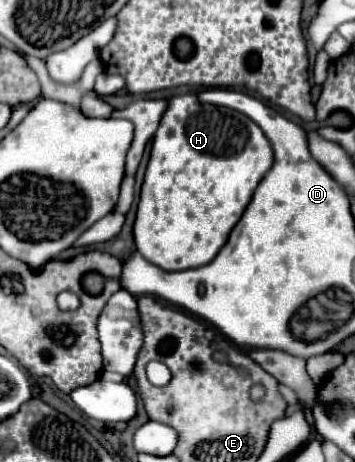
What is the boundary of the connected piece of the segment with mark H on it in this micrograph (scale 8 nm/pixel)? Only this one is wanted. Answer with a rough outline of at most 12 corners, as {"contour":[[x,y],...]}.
{"contour":[[170,99],[134,221],[164,271],[210,263],[272,167],[246,115]]}

